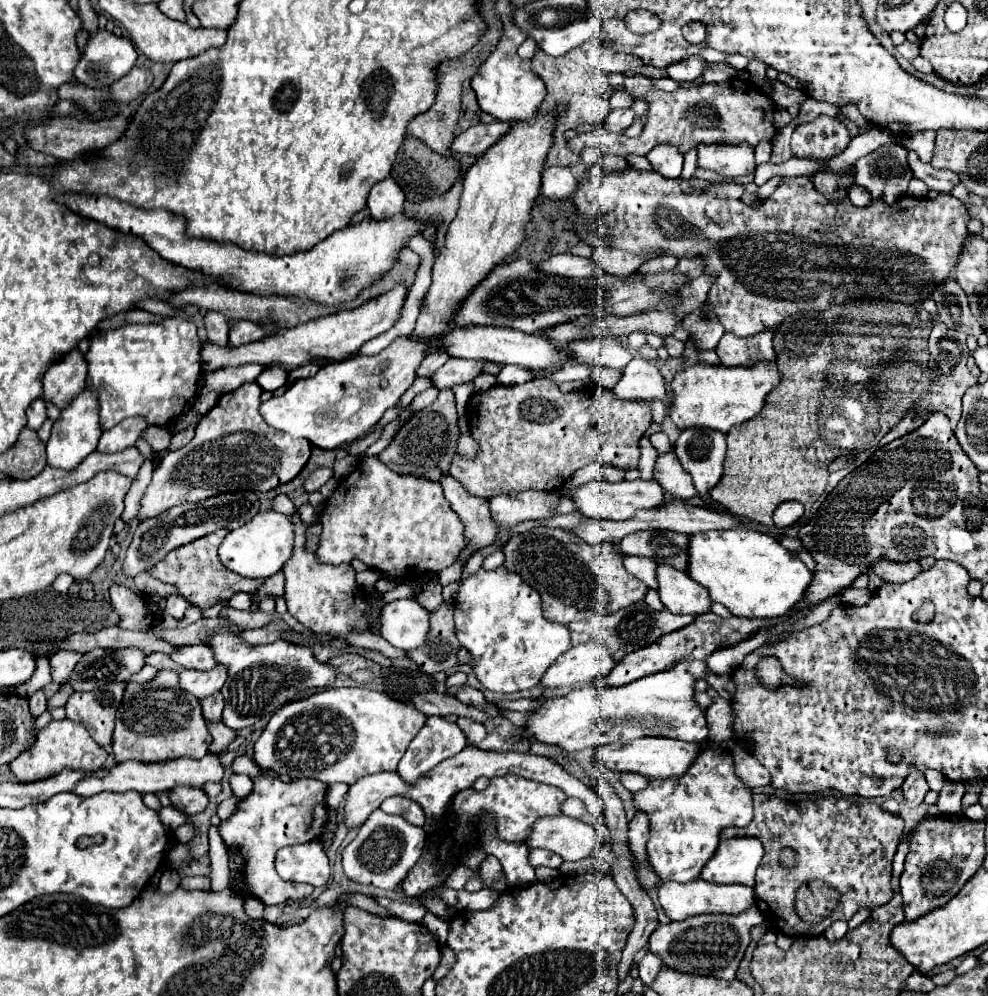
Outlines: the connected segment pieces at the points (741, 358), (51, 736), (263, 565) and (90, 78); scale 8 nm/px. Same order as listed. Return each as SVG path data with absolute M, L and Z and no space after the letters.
M724 333L716 347L720 365L734 367L734 365L754 365L760 361L776 361L776 353L772 347L772 333L758 333L756 337L740 339L732 337L732 333Z
M64 719L64 721L50 721L44 729L40 729L36 737L36 745L28 753L22 753L16 761L12 761L10 769L20 783L34 783L34 781L54 777L64 769L98 771L104 767L106 759L108 759L106 749L96 745L88 729L84 729L78 723L72 723L70 719Z
M260 509L246 525L228 533L228 537L218 549L218 555L224 567L232 569L234 573L254 579L266 579L284 567L284 563L292 555L292 547L294 547L294 523L274 509L264 511Z
M96 31L78 61L74 75L82 85L92 89L110 87L136 65L136 47L126 37L116 37L110 31Z

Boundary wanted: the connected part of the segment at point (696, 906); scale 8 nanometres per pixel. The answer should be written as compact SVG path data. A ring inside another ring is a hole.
M702 879L688 883L688 885L680 885L680 883L674 883L674 881L662 883L660 889L658 889L658 897L660 897L660 905L664 907L666 915L672 921L702 915L702 913L740 915L740 913L744 913L744 911L748 911L756 905L754 889L748 887L748 885L714 885L714 883L706 883Z

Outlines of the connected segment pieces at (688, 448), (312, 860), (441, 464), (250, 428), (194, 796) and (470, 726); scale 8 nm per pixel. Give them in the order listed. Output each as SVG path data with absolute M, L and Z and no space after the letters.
M686 429L680 433L674 451L682 467L692 475L696 491L700 495L710 493L724 473L726 435L712 429Z
M320 839L298 845L296 849L280 849L276 855L276 871L284 881L310 883L324 887L330 879L330 865Z
M446 389L440 391L438 399L430 407L414 413L398 429L392 443L378 457L384 465L388 465L392 471L400 475L414 475L418 479L438 483L450 471L450 463L458 449L458 439L460 439L460 429L456 415L456 397L452 391Z
M258 383L224 393L214 409L210 409L196 427L194 439L160 459L154 477L142 497L138 519L154 517L174 505L186 501L202 501L220 493L232 491L270 491L292 481L310 459L312 445L308 439L294 439L284 431L276 431L262 419L260 407L262 389Z
M180 785L180 789L172 789L170 799L172 799L172 805L176 809L184 811L186 815L202 813L208 807L208 803L210 803L210 797L206 795L206 791L202 791L202 789L188 789L184 785Z
M460 717L458 719L458 727L464 731L466 739L468 739L468 745L478 745L484 737L486 737L486 729L482 723L476 723L472 719L466 719L466 717Z

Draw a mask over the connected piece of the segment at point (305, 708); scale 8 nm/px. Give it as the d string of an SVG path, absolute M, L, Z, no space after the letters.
M362 687L326 689L306 699L290 701L288 705L278 709L268 721L260 739L254 743L254 761L262 769L274 769L276 773L288 777L308 777L322 781L326 785L332 783L352 785L364 775L380 771L396 771L398 761L402 759L410 741L418 735L424 723L426 723L424 713L420 713L412 705L390 699L386 693Z

